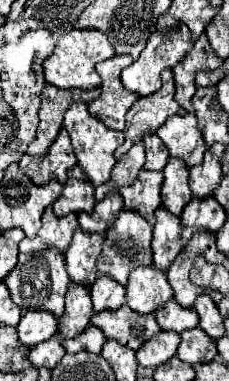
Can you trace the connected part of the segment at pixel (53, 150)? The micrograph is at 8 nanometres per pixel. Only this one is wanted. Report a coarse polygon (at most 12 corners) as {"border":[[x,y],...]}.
{"border":[[66,129],[46,157],[22,155],[18,165],[38,187],[64,183],[76,165]]}

